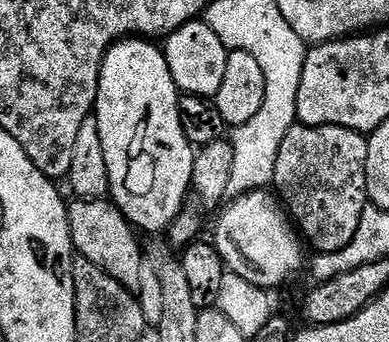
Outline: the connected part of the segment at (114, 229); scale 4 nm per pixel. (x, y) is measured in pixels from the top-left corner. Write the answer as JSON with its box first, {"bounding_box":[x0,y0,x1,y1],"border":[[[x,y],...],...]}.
{"bounding_box":[68,201,143,292],"border":[[[73,201],[68,204],[68,208],[74,252],[80,258],[91,261],[91,265],[99,265],[99,269],[106,271],[128,291],[136,292],[143,274],[143,266],[141,267],[141,245],[137,241],[139,237],[133,224],[109,201]]]}

